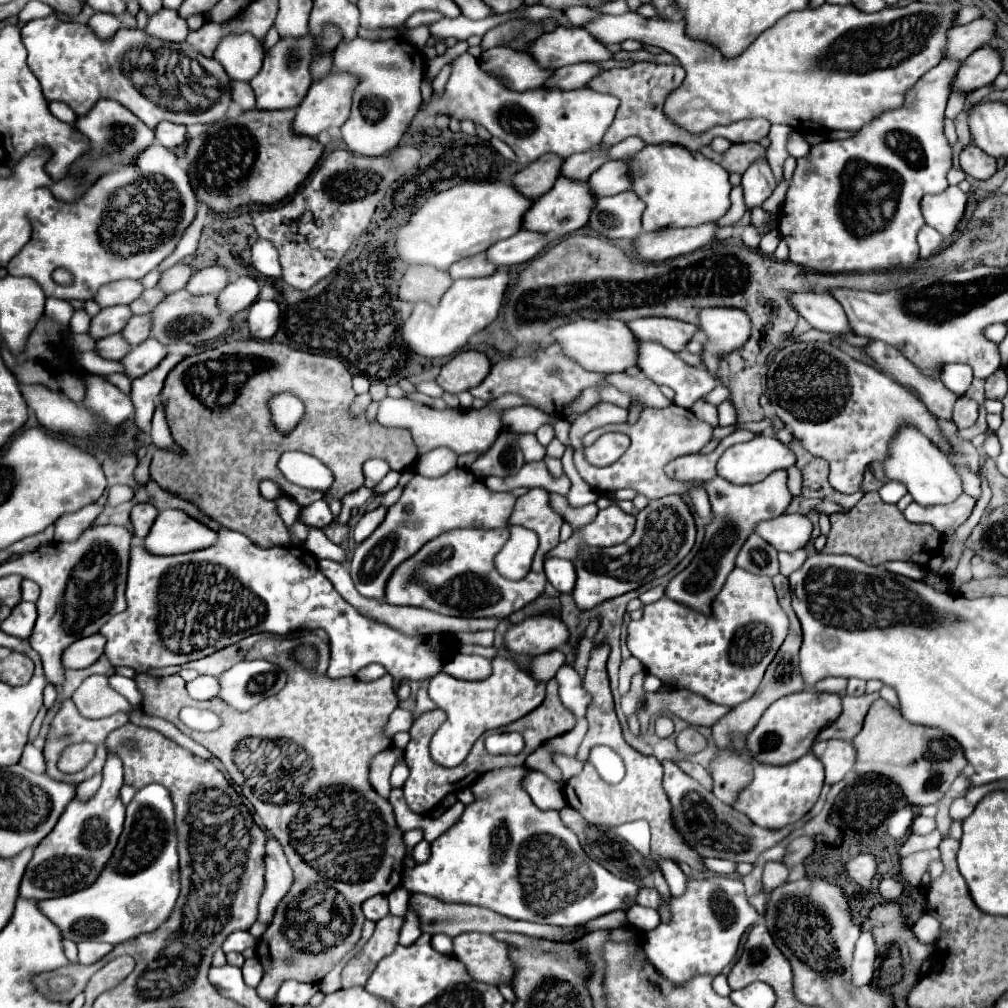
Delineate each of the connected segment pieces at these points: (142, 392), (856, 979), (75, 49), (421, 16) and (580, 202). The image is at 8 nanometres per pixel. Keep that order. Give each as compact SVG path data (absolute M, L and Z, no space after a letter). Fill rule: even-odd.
M168 352L168 356L154 370L150 370L146 376L132 380L130 398L136 408L134 418L136 418L136 424L140 426L140 430L144 430L144 432L150 430L150 420L152 420L154 408L156 408L156 398L164 386L164 378L182 358L184 358L182 354Z
M862 932L858 942L856 942L854 960L852 960L852 982L854 982L854 986L864 986L872 980L874 962L876 962L874 938L870 932Z
M56 14L48 16L48 18L40 18L40 20L32 20L28 24L24 24L22 28L22 42L28 50L28 60L30 60L30 70L34 72L34 76L40 80L42 84L42 92L44 92L44 98L48 102L64 102L68 104L76 116L86 116L92 106L102 100L102 98L108 98L108 100L116 100L118 104L126 106L132 114L136 114L146 126L154 128L158 122L162 120L168 120L168 122L176 122L176 124L184 124L184 126L190 126L190 124L208 124L208 122L216 122L216 120L224 120L226 118L226 112L228 112L228 106L232 102L232 90L230 90L230 78L226 74L226 70L214 60L214 58L206 58L202 56L198 50L194 50L188 42L182 42L182 44L166 44L158 38L150 38L146 36L142 30L130 30L130 28L120 28L116 32L116 36L112 40L98 40L88 26L84 24L76 24L76 22L62 22L58 20ZM134 48L150 48L152 52L158 50L158 48L174 48L178 52L184 52L188 58L194 58L198 60L198 64L208 72L212 74L220 86L222 86L222 96L218 98L218 102L204 110L204 112L198 112L198 114L190 114L190 112L170 112L166 108L160 108L156 104L152 104L134 84L132 80L124 74L122 70L122 58L126 52L134 50Z
M420 10L420 12L414 12L408 20L406 20L406 28L416 28L416 26L422 26L422 24L432 24L436 20L440 20L442 14L438 12L426 12L426 10Z
M558 178L554 188L546 196L540 196L534 202L534 206L522 216L522 228L534 230L538 234L550 234L556 238L564 238L588 222L592 206L594 206L594 196L590 194L586 182Z

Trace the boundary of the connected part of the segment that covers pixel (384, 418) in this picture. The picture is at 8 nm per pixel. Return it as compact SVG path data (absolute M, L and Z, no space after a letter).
M504 394L502 398L492 400L490 404L486 404L482 410L470 410L470 412L458 412L458 410L434 410L428 408L426 404L414 402L410 398L384 398L380 402L380 410L378 410L378 422L382 426L394 426L394 428L408 428L412 434L412 440L418 448L418 456L438 448L438 446L448 446L450 450L454 450L456 454L466 454L466 452L482 452L488 450L496 436L502 430L502 422L500 422L500 410L502 408L512 408L512 406L522 406L526 404L520 396L516 394Z

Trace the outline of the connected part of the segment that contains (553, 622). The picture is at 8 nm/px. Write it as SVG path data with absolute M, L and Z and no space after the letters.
M550 614L532 616L520 624L514 624L506 632L504 646L516 654L544 654L562 650L568 664L574 660L572 646L568 644L568 628L560 622L560 618Z

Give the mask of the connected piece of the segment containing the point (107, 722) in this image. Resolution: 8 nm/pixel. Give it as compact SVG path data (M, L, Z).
M70 698L64 700L62 706L60 706L60 710L58 710L58 714L54 716L54 720L52 720L52 724L50 724L50 730L48 730L48 736L46 736L46 744L44 744L44 750L42 750L42 752L44 752L44 758L46 758L46 774L48 774L50 778L54 778L54 780L60 780L60 782L74 782L74 784L82 782L84 778L80 778L80 774L78 774L78 778L76 778L76 776L68 776L68 774L58 772L56 762L58 762L62 750L64 750L66 746L78 744L78 742L92 742L92 744L96 744L96 746L102 746L104 740L106 740L106 736L108 736L112 730L124 726L126 722L128 722L128 716L126 716L126 714L112 714L112 716L100 718L100 720L84 718L84 716L78 712L76 704L74 704Z

